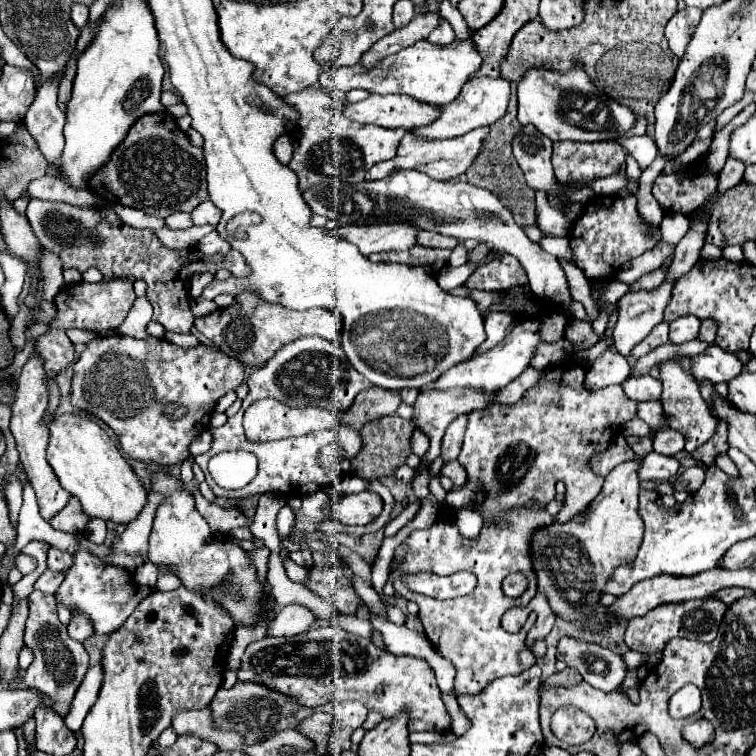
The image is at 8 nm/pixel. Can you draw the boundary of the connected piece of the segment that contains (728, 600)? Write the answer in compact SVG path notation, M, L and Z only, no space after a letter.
M725 588L725 590L717 590L717 594L713 594L713 598L725 602L727 606L733 604L737 598L741 596L747 596L747 594L753 594L751 590L745 590L745 588Z

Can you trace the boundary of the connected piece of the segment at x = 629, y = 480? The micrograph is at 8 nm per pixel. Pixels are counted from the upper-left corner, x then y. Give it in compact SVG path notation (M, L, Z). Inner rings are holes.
M641 456L637 460L619 464L611 474L607 474L603 490L583 514L577 514L567 524L551 524L549 530L545 530L545 538L549 538L549 534L573 534L573 538L581 542L581 550L589 554L589 562L593 562L593 570L597 570L597 582L593 582L593 594L589 594L589 602L597 602L599 596L597 590L605 586L611 572L623 562L633 562L633 554L637 554L639 550L641 536L643 536L643 520L637 512L639 464L641 464Z

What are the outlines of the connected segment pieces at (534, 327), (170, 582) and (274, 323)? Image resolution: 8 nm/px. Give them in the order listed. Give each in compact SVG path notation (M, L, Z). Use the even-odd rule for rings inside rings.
M535 320L519 322L497 346L449 368L445 374L441 374L441 378L437 378L437 382L429 386L429 390L449 390L449 388L481 388L485 392L501 390L529 366L531 356L537 344L541 342L541 336L537 330L539 330L539 324Z
M161 574L157 580L157 590L177 590L181 586L179 578L175 578L175 574Z
M245 292L235 296L235 304L229 308L219 308L215 312L211 312L205 318L197 318L195 320L195 328L211 338L211 342L225 352L231 358L241 360L247 366L263 366L269 358L275 356L275 352L301 338L301 336L321 336L325 340L339 340L341 336L341 314L325 310L325 308L313 308L313 310L289 310L285 306L277 306L271 304L267 300L263 300L259 294L255 292Z

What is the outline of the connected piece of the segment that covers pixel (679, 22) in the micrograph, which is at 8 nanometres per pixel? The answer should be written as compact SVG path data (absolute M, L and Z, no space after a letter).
M685 8L681 12L677 12L667 28L665 28L665 38L669 40L669 48L675 56L683 56L685 54L685 46L689 44L695 28L697 28L697 22L701 20L701 14L703 10L699 8Z

